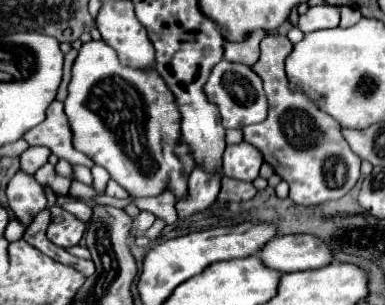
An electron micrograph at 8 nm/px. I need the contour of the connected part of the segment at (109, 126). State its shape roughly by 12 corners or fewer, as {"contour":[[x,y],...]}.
{"contour":[[80,47],[74,147],[130,197],[164,193],[180,113],[156,69]]}

